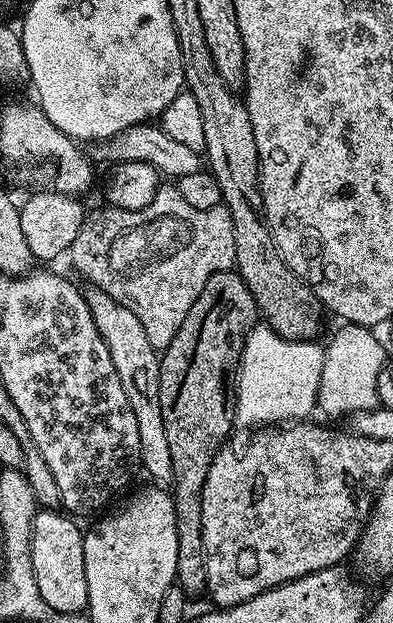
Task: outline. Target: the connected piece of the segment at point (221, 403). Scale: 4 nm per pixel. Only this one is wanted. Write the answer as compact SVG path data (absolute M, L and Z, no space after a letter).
M216 272L207 278L203 294L191 306L183 326L171 338L171 342L160 353L159 406L163 406L163 430L167 430L167 447L171 449L171 470L173 482L171 495L175 506L175 534L179 534L179 562L176 583L181 586L186 597L193 598L206 591L205 551L203 550L203 482L207 482L207 470L220 448L226 447L229 431L235 428L237 402L237 367L241 361L241 351L245 345L245 335L258 323L257 303L243 282L240 272Z

